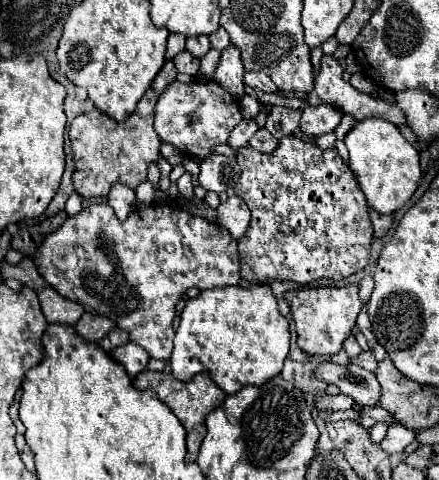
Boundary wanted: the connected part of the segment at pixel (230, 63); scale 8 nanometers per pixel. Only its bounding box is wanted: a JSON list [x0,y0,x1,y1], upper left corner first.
[214,44,244,98]

